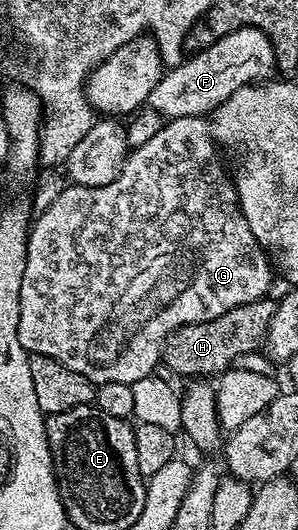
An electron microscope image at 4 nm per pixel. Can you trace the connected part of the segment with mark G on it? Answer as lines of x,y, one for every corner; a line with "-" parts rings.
189,116
166,120
163,125
159,132
152,133
134,153
131,151
125,157
122,172
114,181
95,188
65,187
46,210
37,213
29,231
24,283
20,285
18,323
20,346
24,346
28,354
56,358
56,362
68,366
68,370
76,370
76,374
88,378
95,386
108,382
124,382
132,385
140,381
140,378
155,375
154,367
159,367
162,348
174,332
190,323
208,322
209,319
220,318
220,314
228,314
228,310
236,306
261,300
269,293
266,291
270,288
272,265
264,249
256,242
244,218
242,207
238,204
238,191
234,188
231,173
220,155
220,149
210,135
209,123
201,116

